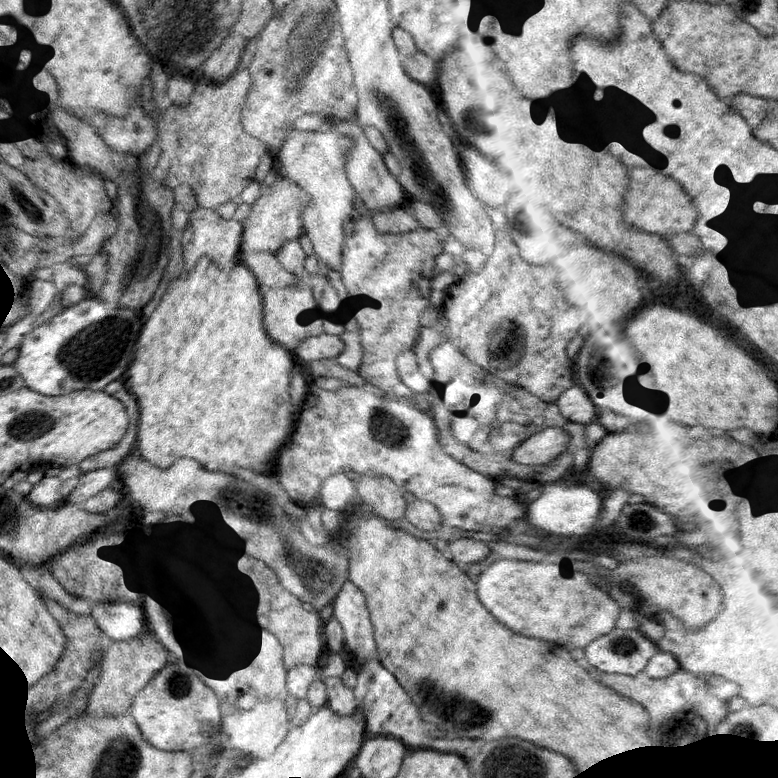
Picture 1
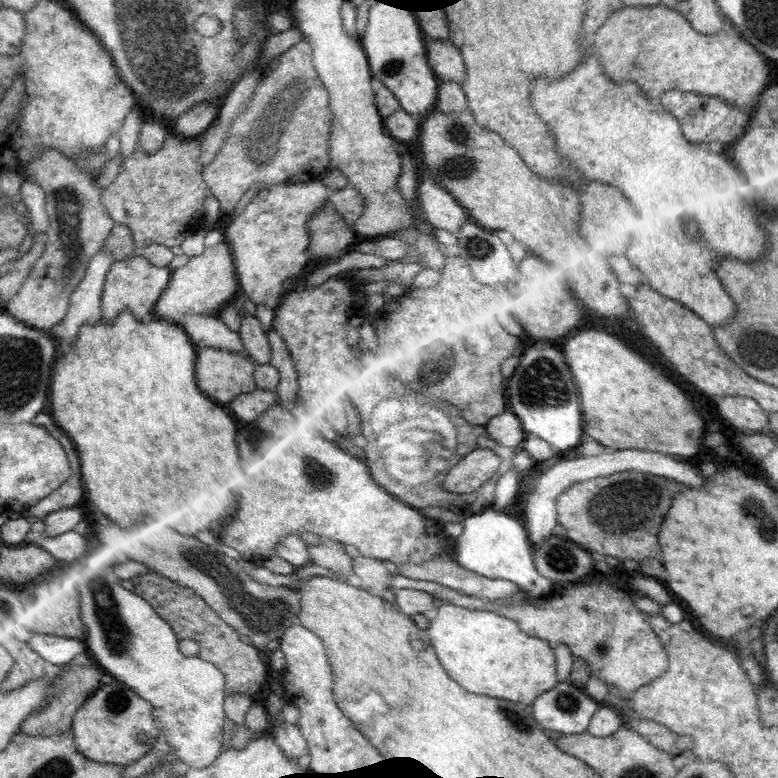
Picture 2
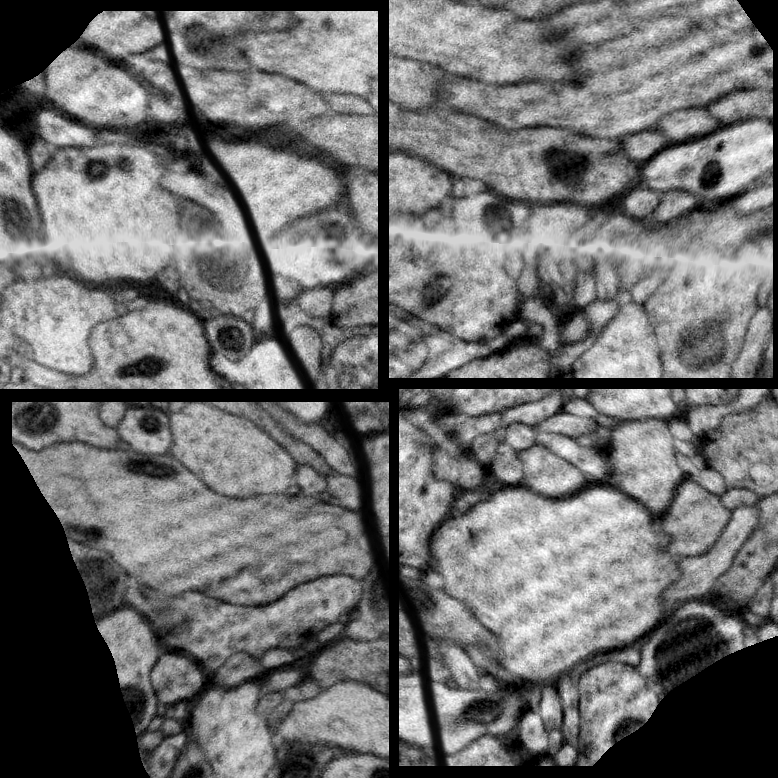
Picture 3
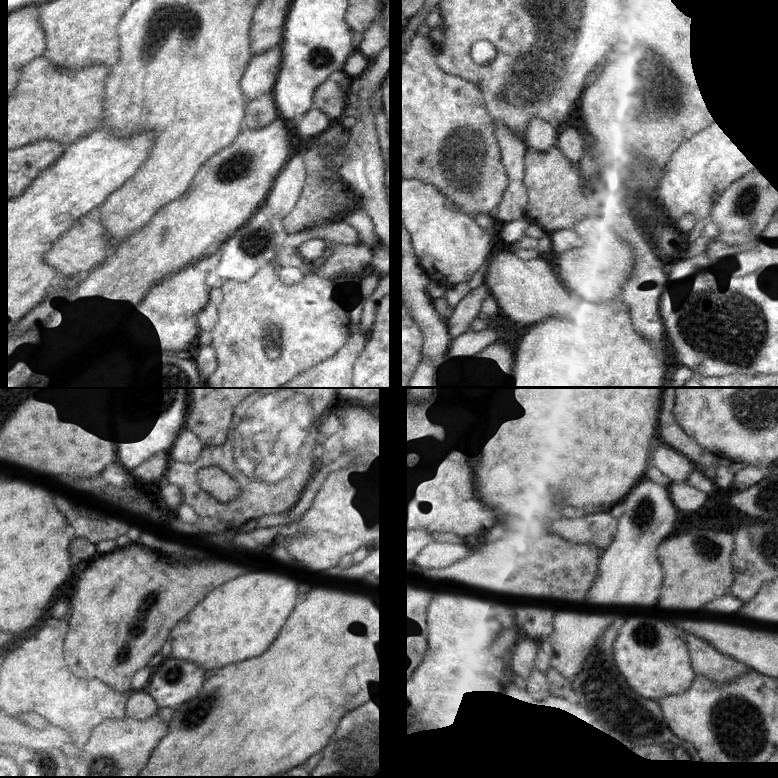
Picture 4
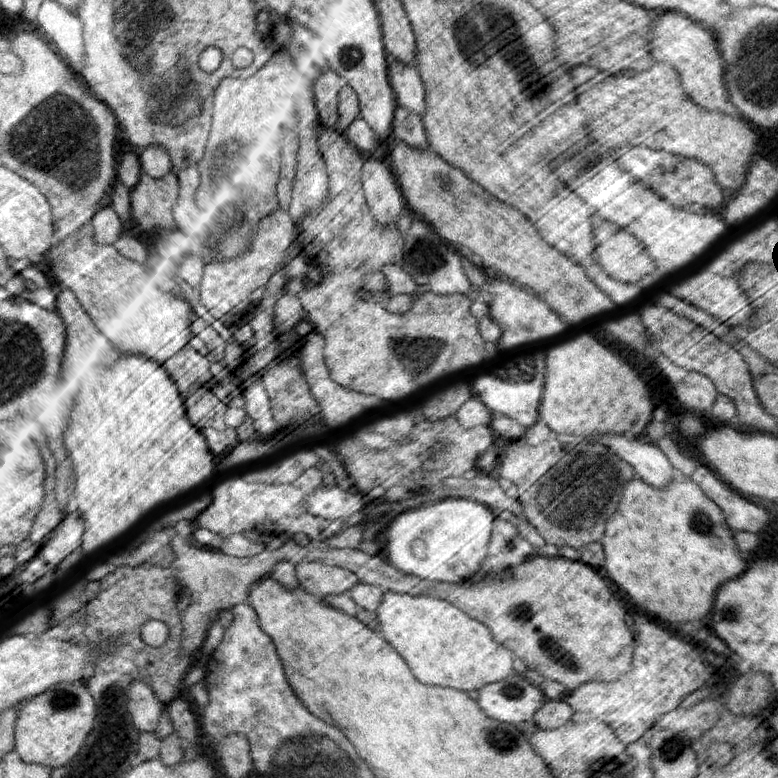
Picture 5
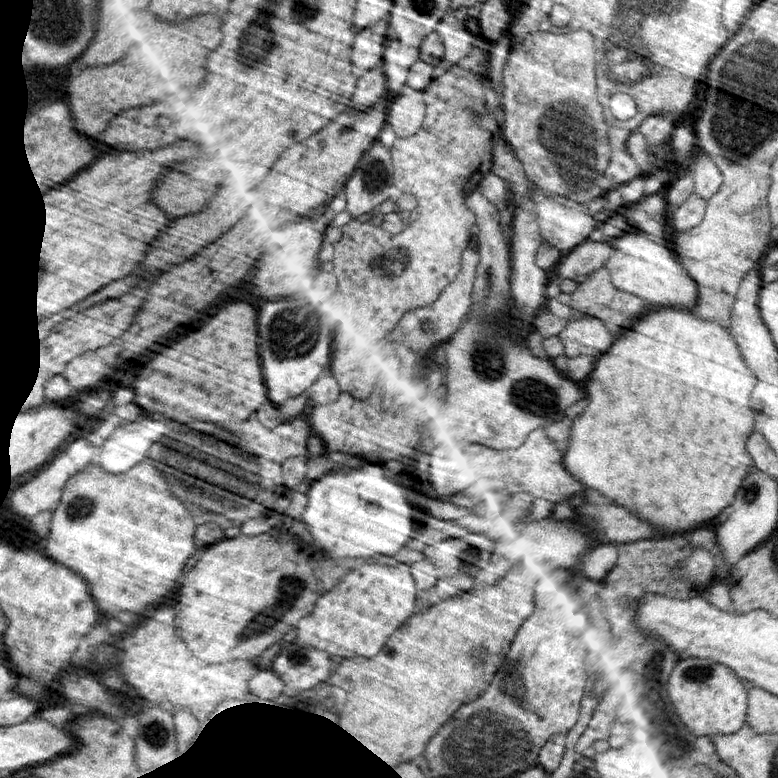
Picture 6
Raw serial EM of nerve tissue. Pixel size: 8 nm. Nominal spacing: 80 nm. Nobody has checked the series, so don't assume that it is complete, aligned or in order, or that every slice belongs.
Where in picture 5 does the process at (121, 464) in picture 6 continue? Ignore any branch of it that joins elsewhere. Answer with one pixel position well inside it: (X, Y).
(648, 463)

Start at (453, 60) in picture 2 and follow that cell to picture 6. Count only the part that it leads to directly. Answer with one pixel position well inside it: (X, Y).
(367, 51)

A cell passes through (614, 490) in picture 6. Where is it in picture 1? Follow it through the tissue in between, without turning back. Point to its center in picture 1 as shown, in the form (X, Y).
(198, 348)

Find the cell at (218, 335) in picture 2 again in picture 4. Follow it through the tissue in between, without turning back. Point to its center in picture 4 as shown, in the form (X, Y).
(464, 347)

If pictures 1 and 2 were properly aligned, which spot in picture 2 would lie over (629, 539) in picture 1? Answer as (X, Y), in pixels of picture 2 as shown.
(556, 579)

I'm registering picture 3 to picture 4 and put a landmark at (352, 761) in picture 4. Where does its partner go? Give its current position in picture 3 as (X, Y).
(157, 618)

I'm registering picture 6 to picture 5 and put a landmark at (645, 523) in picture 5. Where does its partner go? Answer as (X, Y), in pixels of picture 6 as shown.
(144, 503)

